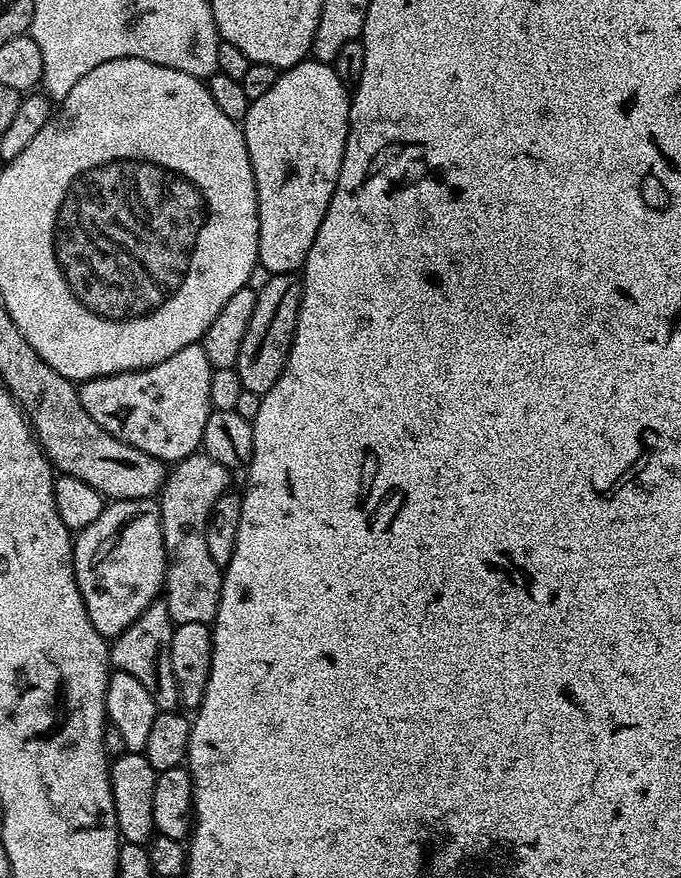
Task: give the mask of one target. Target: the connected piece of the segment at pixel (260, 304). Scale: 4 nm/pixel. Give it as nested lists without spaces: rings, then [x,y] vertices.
[[[277,272],[267,277],[264,285],[259,285],[254,315],[250,326],[246,326],[246,338],[242,338],[242,350],[238,350],[235,370],[242,378],[245,392],[266,393],[282,374],[292,349],[292,339],[296,333],[296,323],[302,302],[304,285],[299,275],[291,272]]]

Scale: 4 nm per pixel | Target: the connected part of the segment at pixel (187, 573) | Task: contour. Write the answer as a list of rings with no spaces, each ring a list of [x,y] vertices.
[[[193,454],[175,461],[158,493],[166,557],[162,599],[170,610],[173,625],[186,622],[211,625],[218,614],[224,578],[222,569],[210,558],[210,550],[206,550],[206,526],[214,502],[229,491],[228,476],[230,469],[214,462],[214,458]]]

